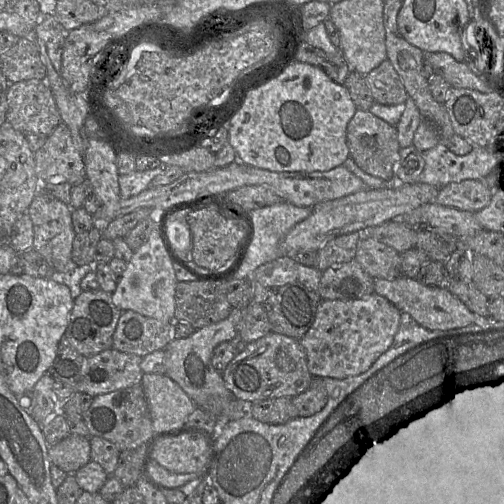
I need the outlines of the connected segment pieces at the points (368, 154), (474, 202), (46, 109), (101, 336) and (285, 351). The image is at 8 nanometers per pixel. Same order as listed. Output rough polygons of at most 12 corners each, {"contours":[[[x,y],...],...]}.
{"contours":[[[356,110],[346,130],[350,157],[394,182],[396,127]],[[482,180],[440,188],[433,202],[462,211],[486,207],[493,191]],[[46,81],[9,85],[6,123],[49,136],[61,118]],[[82,291],[64,336],[83,356],[112,348],[122,311],[112,294]],[[300,341],[248,343],[221,374],[245,405],[313,379]]]}

